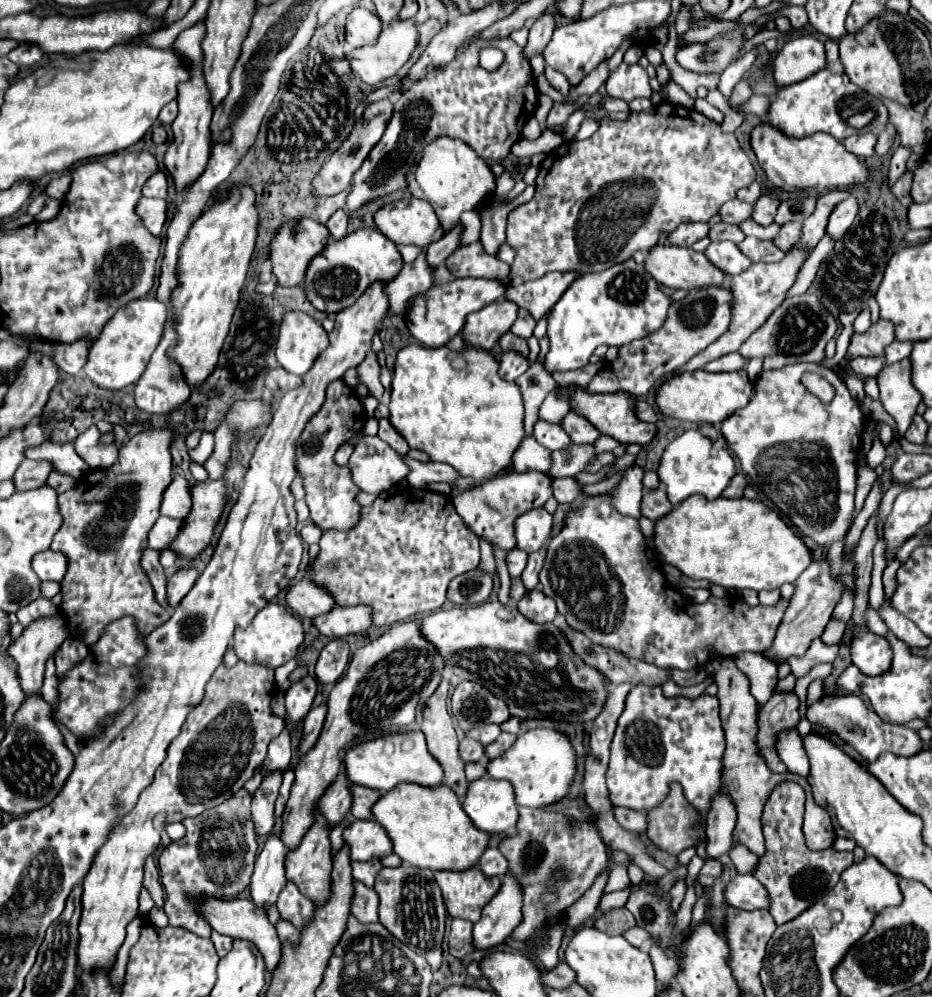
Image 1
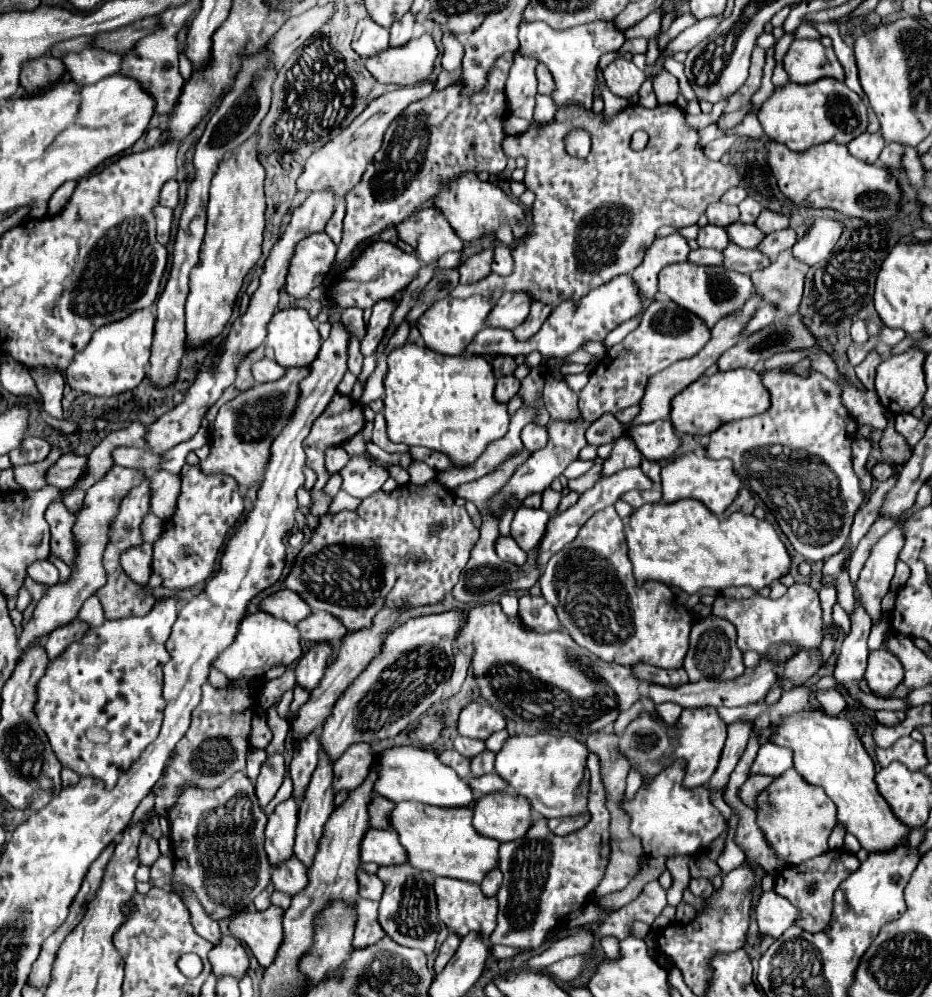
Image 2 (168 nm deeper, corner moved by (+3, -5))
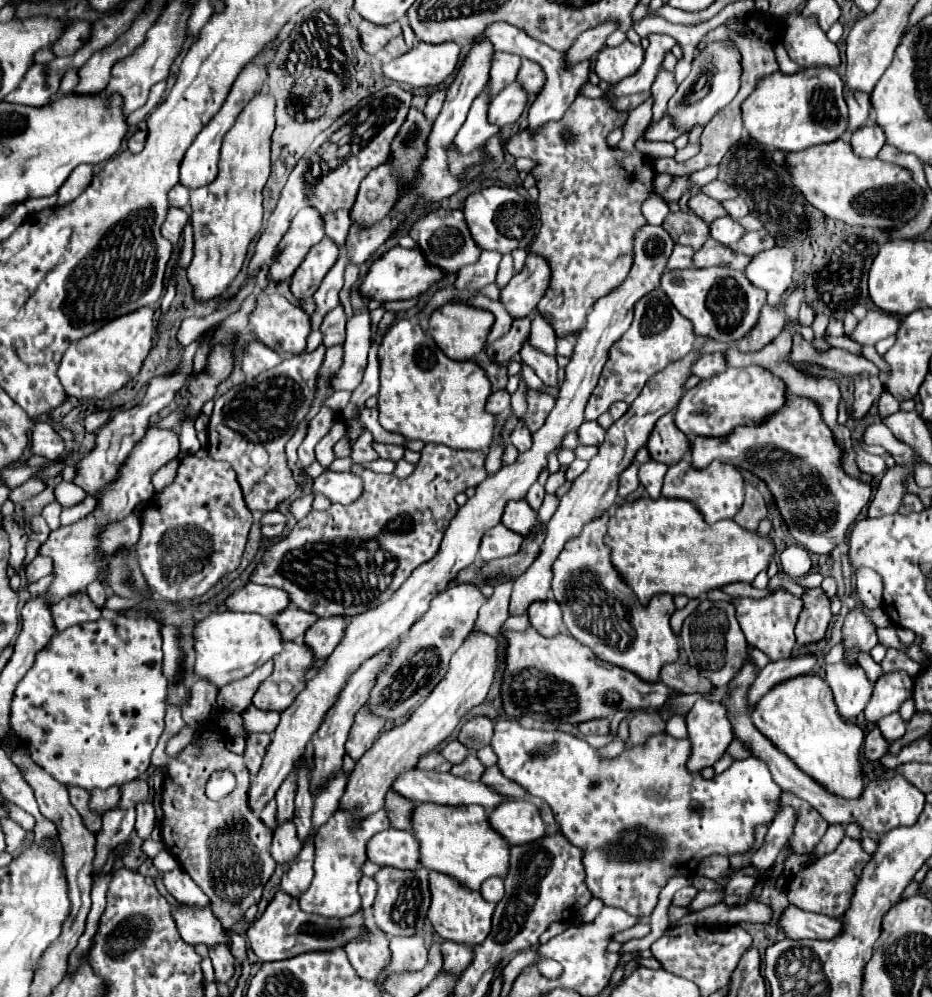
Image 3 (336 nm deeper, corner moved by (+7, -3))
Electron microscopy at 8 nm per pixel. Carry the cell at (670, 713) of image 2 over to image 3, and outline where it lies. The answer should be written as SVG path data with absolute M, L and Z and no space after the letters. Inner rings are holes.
M673 716L667 720L667 732L675 738L687 738L687 726L683 716Z

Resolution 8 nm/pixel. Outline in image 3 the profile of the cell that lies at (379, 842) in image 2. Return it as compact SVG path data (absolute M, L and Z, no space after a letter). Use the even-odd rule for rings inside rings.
M389 828L369 840L367 856L379 866L415 870L419 866L419 844L413 832Z

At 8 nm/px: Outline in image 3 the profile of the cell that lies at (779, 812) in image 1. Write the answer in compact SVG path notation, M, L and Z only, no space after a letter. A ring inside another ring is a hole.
M845 836L835 852L815 860L809 868L805 868L803 872L789 878L789 884L785 888L789 902L807 912L819 912L819 914L833 916L833 918L843 916L851 904L853 892L863 874L863 868L869 864L871 858L873 856L863 850L861 838L855 840L855 838Z

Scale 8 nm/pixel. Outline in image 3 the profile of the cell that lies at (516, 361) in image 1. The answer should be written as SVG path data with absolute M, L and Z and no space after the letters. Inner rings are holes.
M501 390L501 392L493 392L493 394L489 396L485 410L487 410L489 414L499 416L499 414L503 414L509 406L511 406L511 396L509 396L505 390Z

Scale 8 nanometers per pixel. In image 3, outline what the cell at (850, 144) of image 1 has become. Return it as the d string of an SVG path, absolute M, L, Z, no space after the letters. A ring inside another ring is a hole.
M873 124L873 126L865 126L859 128L859 132L853 132L849 138L853 152L861 158L877 158L879 150L885 144L885 132L881 126Z

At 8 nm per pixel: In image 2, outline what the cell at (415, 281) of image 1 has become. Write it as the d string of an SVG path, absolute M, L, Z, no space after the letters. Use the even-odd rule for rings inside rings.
M383 298L373 306L373 314L371 314L371 320L369 320L369 326L367 326L367 334L361 342L361 352L365 356L369 356L379 346L381 338L385 336L385 330L391 324L395 308L397 308L395 298Z

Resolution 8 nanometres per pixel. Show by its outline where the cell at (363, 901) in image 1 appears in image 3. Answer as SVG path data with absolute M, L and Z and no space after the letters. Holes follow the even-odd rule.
M373 928L373 932L365 936L365 940L355 940L353 944L347 944L345 952L355 972L365 980L377 980L377 976L391 962L389 940L379 928Z

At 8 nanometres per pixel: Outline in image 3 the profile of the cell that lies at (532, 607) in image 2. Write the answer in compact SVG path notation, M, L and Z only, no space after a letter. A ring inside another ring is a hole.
M555 598L533 604L527 616L531 620L531 626L543 636L557 636L561 632L563 616L561 616L561 606Z

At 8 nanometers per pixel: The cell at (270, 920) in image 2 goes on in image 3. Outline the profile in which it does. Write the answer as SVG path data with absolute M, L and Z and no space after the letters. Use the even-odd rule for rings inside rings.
M281 890L275 894L267 910L257 918L257 924L253 924L247 930L247 938L249 938L253 952L263 962L273 962L273 960L287 960L287 958L293 958L305 952L331 952L335 948L345 948L349 942L365 934L365 926L367 926L367 918L363 910L355 912L353 916L345 920L307 914L299 908L297 898Z

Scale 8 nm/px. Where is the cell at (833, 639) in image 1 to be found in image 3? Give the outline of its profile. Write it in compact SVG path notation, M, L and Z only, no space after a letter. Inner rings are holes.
M843 642L836 644L826 655L825 663L826 664L835 664L843 660L845 656L845 650Z

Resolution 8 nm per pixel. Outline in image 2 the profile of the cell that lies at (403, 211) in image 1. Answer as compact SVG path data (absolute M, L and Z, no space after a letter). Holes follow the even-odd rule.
M431 206L411 214L395 228L399 240L415 250L421 264L431 264L445 252L461 252L459 246L463 246L457 234L453 234L449 222L445 222L445 216Z

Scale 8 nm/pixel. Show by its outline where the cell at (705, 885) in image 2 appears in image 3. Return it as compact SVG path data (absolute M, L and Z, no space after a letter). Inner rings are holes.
M687 886L683 890L679 890L675 896L673 896L673 906L689 906L691 900L697 896L697 890L693 886Z

